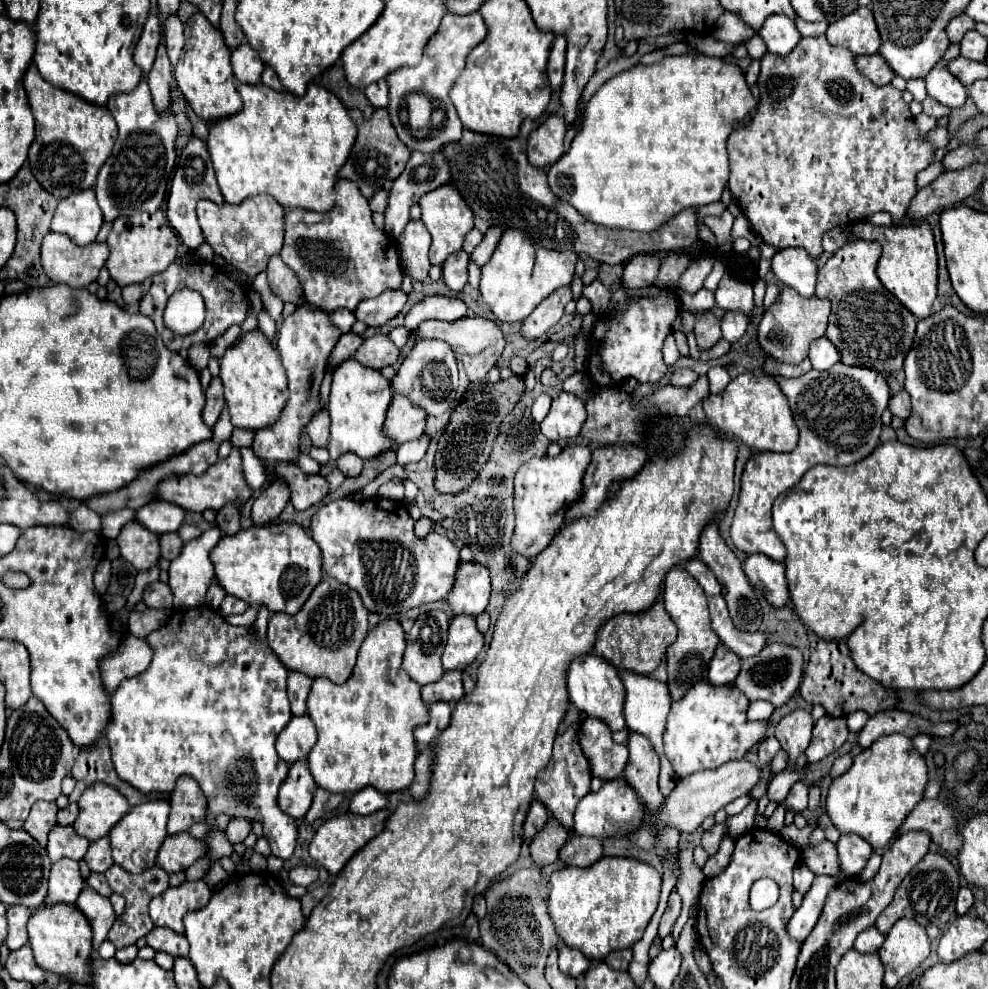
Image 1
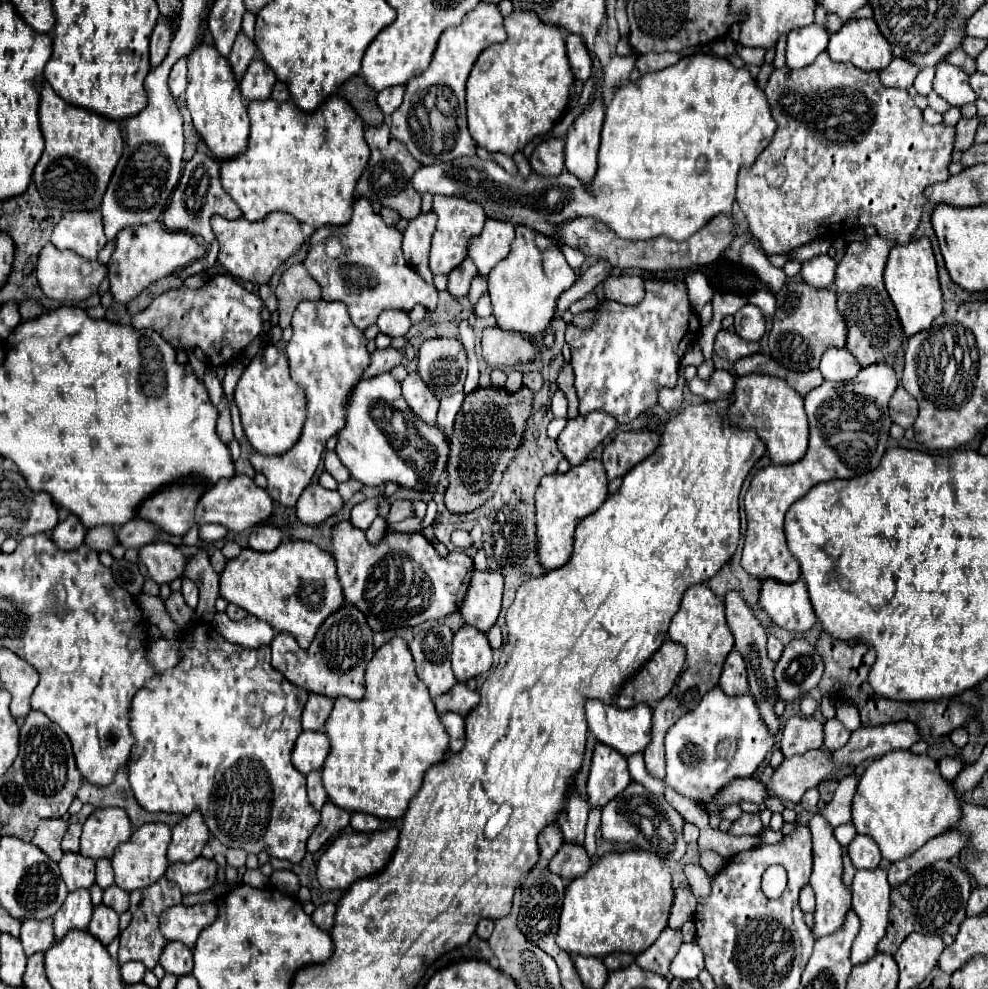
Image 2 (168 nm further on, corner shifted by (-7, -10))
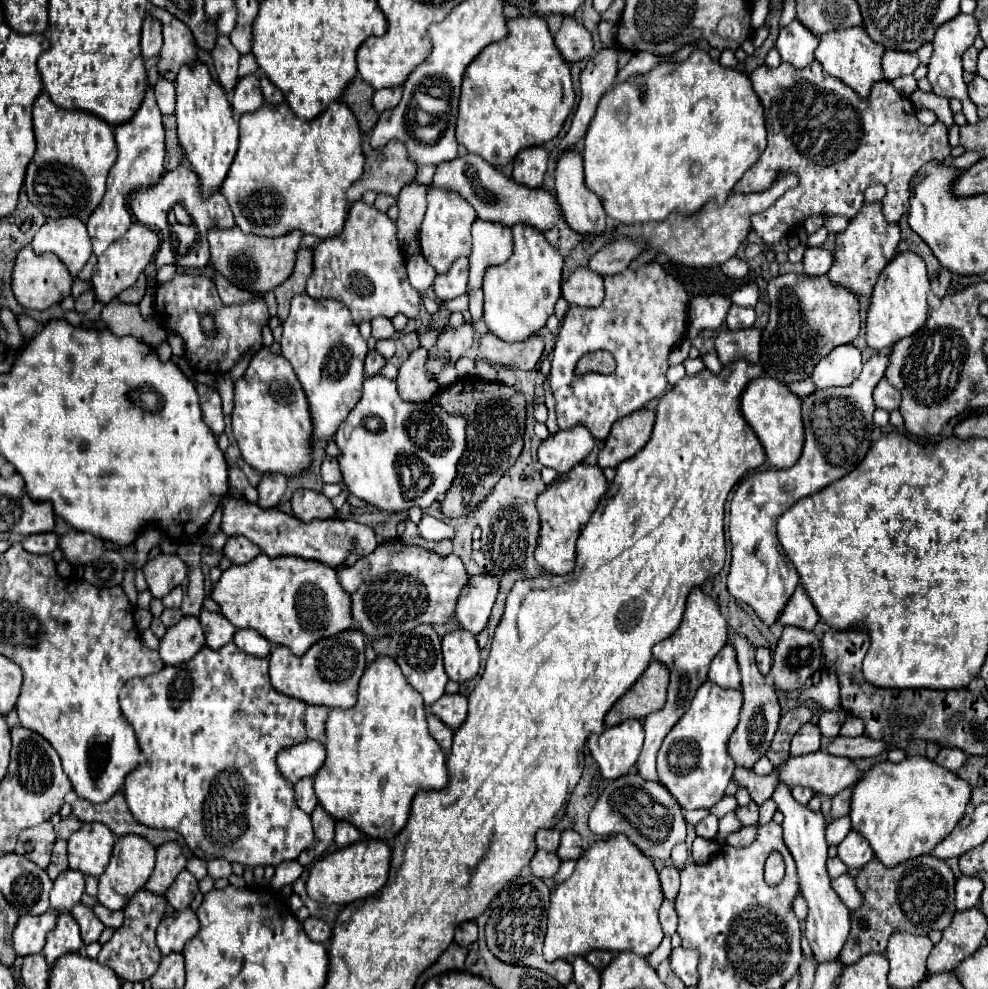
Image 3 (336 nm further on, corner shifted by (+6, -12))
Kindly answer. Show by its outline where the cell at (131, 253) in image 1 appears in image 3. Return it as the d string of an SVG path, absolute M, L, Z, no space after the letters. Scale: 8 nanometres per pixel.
M134 222L126 234L118 240L114 240L110 244L110 248L106 248L106 252L102 256L98 256L98 262L94 266L94 276L92 276L92 286L96 292L96 300L102 304L108 304L112 298L116 298L122 290L130 288L138 274L144 272L144 268L148 266L148 262L152 260L152 256L156 254L160 246L160 238L156 232L152 232L150 228Z

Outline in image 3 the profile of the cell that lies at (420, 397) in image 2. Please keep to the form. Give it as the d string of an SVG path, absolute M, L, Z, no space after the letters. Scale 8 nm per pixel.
M416 348L410 358L398 370L398 390L404 400L410 402L428 402L436 392L438 384L430 372L426 372L428 350Z

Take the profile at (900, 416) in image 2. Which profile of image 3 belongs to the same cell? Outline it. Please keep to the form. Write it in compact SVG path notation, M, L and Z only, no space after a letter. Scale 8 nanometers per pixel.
M882 378L880 384L874 388L874 402L876 408L892 412L900 406L900 392L886 378Z

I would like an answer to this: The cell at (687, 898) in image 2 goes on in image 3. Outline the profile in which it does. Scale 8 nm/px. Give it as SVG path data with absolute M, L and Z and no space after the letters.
M664 866L660 872L660 882L662 882L662 890L664 896L668 900L674 900L678 894L678 886L680 886L680 876L678 876L678 868L676 866Z

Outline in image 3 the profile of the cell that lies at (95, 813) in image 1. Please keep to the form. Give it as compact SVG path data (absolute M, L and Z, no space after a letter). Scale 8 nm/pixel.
M82 824L68 840L70 868L98 878L110 862L112 848L114 834L106 824Z

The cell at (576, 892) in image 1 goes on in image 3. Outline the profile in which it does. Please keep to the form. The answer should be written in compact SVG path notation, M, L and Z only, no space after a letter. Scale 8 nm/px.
M616 834L596 842L578 858L572 876L552 892L544 960L572 960L574 956L586 956L590 950L652 954L664 938L658 922L662 900L662 886L652 860L628 836Z

